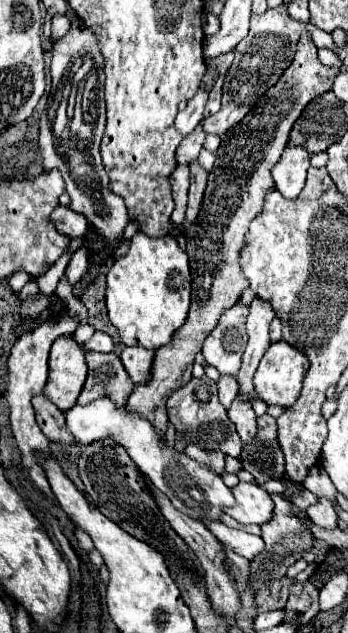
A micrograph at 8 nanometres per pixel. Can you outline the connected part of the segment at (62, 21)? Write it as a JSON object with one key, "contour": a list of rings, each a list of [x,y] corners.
{"contour":[[[54,16],[52,18],[52,40],[62,38],[70,30],[70,20],[66,16]]]}

